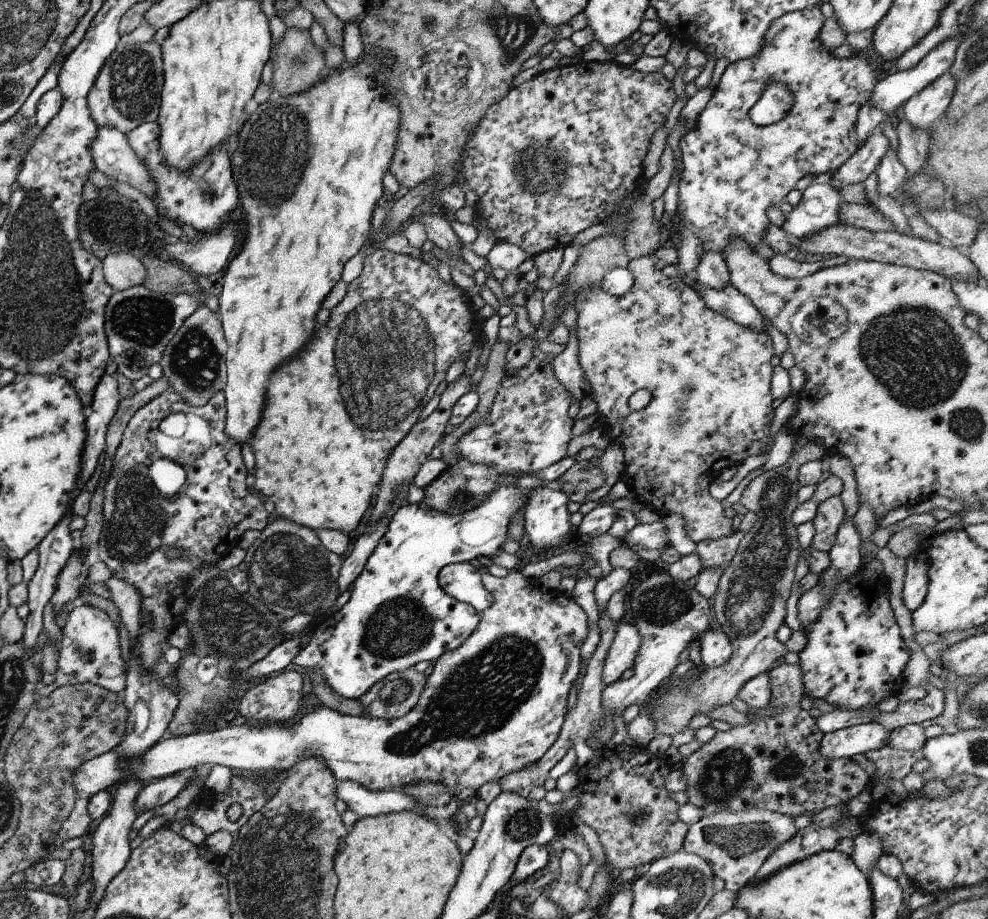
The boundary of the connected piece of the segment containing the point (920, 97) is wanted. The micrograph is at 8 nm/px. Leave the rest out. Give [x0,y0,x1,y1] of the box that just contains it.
[899,70,955,132]

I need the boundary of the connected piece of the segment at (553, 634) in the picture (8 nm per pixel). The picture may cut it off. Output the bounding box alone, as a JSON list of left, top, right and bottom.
[72,569,587,796]

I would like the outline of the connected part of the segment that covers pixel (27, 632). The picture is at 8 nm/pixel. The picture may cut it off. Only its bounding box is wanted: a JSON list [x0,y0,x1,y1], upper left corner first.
[21,500,74,650]

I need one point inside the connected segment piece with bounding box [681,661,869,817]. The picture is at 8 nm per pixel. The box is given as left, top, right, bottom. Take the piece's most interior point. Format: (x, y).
(763, 764)

